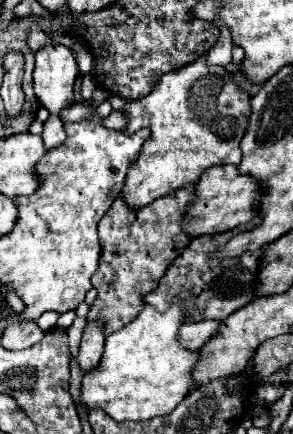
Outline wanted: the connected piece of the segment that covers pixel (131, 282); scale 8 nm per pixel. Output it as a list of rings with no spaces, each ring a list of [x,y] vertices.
[[[178,190],[150,202],[148,206],[142,206],[140,210],[130,210],[124,204],[124,196],[116,196],[114,204],[100,220],[98,234],[102,256],[100,268],[92,276],[92,286],[98,290],[98,298],[90,306],[88,320],[102,322],[104,336],[124,328],[140,314],[140,310],[146,306],[144,296],[156,290],[168,266],[190,244],[192,238],[184,234],[182,222],[194,196],[194,190]]]

